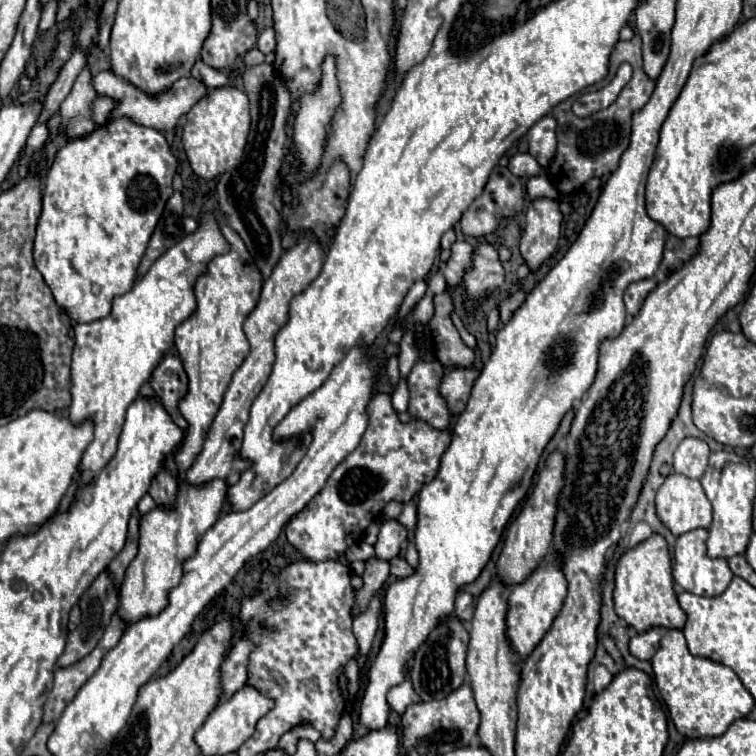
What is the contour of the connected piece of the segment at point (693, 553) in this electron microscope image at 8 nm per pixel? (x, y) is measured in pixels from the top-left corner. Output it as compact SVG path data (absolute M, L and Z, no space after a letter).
M698 528L698 530L678 536L676 546L674 546L672 576L674 576L674 582L678 586L682 586L686 592L692 592L698 596L720 596L726 590L726 586L730 584L734 574L730 572L726 560L722 560L722 558L710 560L706 556L706 538L708 538L708 532L704 528Z

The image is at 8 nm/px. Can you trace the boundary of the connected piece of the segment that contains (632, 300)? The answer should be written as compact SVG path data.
M646 278L646 280L640 280L640 282L632 282L626 292L624 292L624 304L626 304L626 310L630 314L636 314L644 302L644 298L648 296L648 292L656 286L656 280L652 278Z

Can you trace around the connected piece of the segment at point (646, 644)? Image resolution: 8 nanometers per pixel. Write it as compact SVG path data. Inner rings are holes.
M652 628L644 634L636 634L630 640L630 654L640 658L640 660L650 660L654 656L654 652L660 646L660 638L662 638L664 630L662 628Z

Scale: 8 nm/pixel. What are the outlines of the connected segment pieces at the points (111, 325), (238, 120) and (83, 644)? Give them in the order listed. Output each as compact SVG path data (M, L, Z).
M206 214L202 220L202 226L190 236L186 236L182 242L166 250L146 272L146 276L138 278L136 284L132 286L130 292L116 296L112 302L112 312L108 318L94 320L88 324L76 324L74 326L74 354L72 354L72 404L70 404L70 420L80 422L84 418L94 420L94 440L86 448L82 462L80 462L80 486L88 484L104 466L106 462L114 456L116 452L116 442L124 424L124 416L128 406L138 398L140 386L150 378L152 370L158 366L162 354L172 346L174 340L174 328L180 324L184 318L188 318L194 308L194 280L206 270L206 264L216 256L228 250L226 240L222 238L218 230L218 218L214 214Z
M232 86L214 88L190 108L186 120L182 142L196 176L210 180L238 164L250 130L250 108L244 92Z
M102 572L82 594L80 608L82 622L74 632L68 634L64 654L56 662L58 668L68 668L88 656L88 652L94 650L106 626L110 624L114 610L118 608L118 596L116 588L108 578L108 572Z

